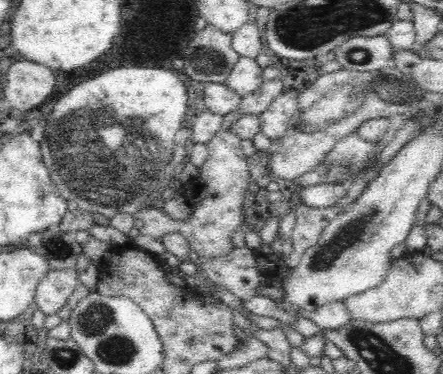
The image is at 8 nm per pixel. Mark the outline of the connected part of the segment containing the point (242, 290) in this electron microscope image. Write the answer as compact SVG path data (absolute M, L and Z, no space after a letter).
M235 247L223 257L201 259L201 269L214 283L227 288L243 302L256 296L256 290L271 281L256 263L257 252Z

